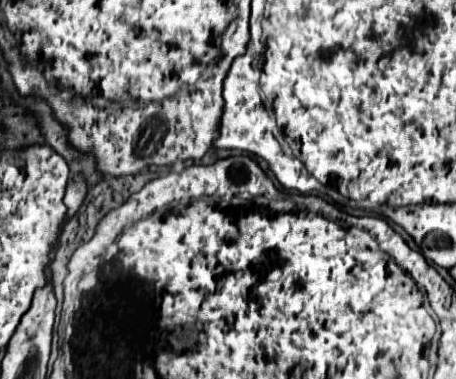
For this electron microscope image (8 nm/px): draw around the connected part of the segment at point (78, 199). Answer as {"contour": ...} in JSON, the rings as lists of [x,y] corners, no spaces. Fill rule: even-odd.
{"contour":[[[82,179],[68,185],[66,197],[64,197],[64,203],[66,203],[66,207],[68,207],[68,217],[72,217],[72,215],[78,211],[78,207],[80,207],[82,201],[84,201],[84,197],[86,197],[86,183],[84,183]]]}

